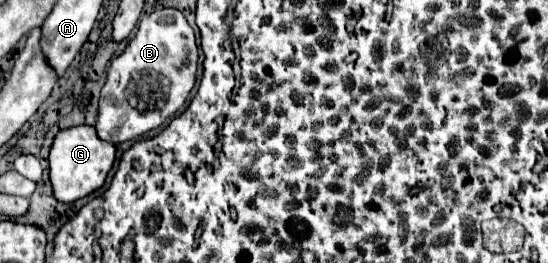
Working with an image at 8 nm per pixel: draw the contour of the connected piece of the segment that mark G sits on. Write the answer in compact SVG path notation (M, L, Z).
M84 124L84 126L72 126L66 130L60 130L50 146L50 158L48 158L54 196L60 202L70 204L100 188L114 166L114 154L116 154L116 146L112 142L102 140L96 134L94 126Z

